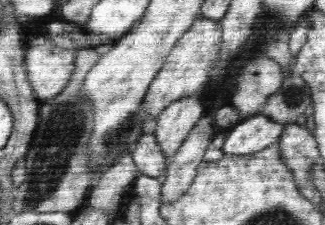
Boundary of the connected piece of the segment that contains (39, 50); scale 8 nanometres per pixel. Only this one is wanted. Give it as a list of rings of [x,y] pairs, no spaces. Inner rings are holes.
[[[47,34],[34,35],[25,46],[27,78],[35,95],[38,93],[40,99],[50,99],[64,91],[76,68],[75,50],[55,46]]]

